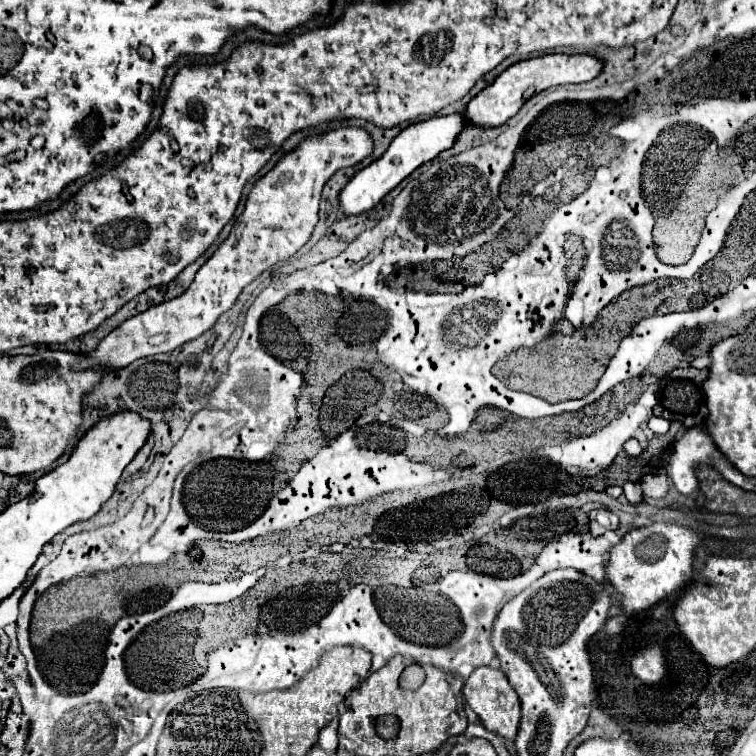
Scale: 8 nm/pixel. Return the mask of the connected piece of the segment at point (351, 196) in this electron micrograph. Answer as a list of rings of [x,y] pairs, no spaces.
[[[450,114],[450,116],[440,116],[440,118],[432,118],[432,120],[424,120],[424,122],[416,122],[410,124],[408,128],[404,128],[390,144],[390,148],[372,164],[368,164],[366,168],[358,170],[354,174],[354,178],[344,186],[344,190],[338,196],[338,208],[340,214],[344,216],[358,216],[362,212],[368,212],[370,208],[374,208],[394,186],[398,186],[408,174],[412,174],[418,166],[422,166],[424,162],[436,158],[442,150],[450,148],[458,136],[458,132],[464,128],[464,120],[460,114]]]

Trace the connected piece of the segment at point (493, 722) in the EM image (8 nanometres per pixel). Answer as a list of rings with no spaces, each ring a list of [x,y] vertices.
[[[478,666],[470,674],[470,678],[464,682],[462,692],[464,692],[464,698],[470,704],[470,708],[480,716],[482,724],[490,732],[496,732],[508,740],[514,740],[518,722],[520,722],[520,700],[502,670],[492,670],[490,666]]]

